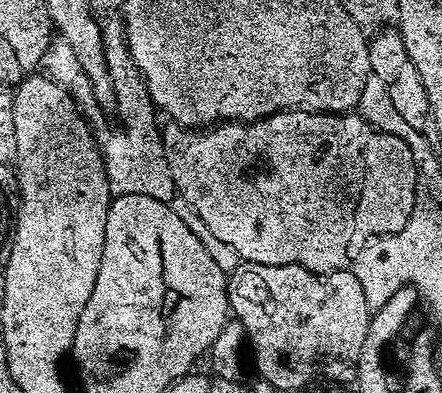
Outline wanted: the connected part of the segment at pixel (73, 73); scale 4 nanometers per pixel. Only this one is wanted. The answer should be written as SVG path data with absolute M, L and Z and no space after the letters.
M61 40L51 41L42 66L48 77L70 93L72 100L81 110L82 117L89 122L94 132L94 141L102 151L102 162L106 166L106 179L110 185L111 195L152 196L152 200L173 203L176 191L172 180L172 168L168 168L168 156L162 143L162 130L154 123L155 111L149 105L138 106L130 114L130 123L123 130L117 130L106 119L109 118L107 111L100 108L96 96L92 96L92 84L88 80L88 75L84 73L84 68L80 68L80 60L76 60L72 44Z

